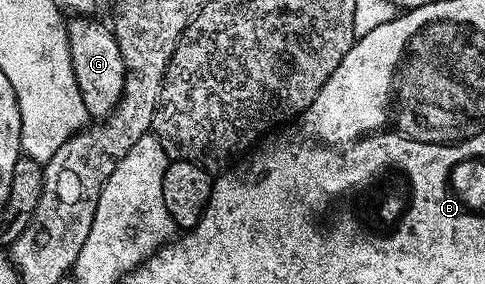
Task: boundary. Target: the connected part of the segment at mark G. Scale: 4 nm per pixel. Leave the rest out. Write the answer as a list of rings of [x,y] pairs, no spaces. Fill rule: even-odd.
[[[76,16],[67,21],[68,41],[70,42],[70,62],[74,66],[74,78],[82,94],[82,106],[86,106],[89,117],[99,122],[118,106],[126,82],[126,66],[122,62],[122,50],[118,50],[116,35],[111,27],[100,20],[87,20]]]

